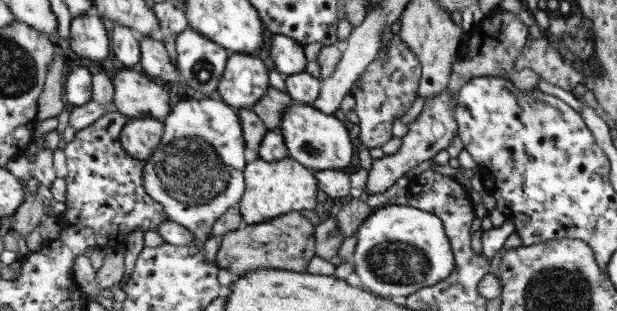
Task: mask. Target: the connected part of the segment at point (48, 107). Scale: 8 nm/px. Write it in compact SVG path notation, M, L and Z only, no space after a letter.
M54 54L52 62L48 64L48 70L46 70L42 92L37 98L36 122L46 120L46 118L54 118L62 112L62 108L64 108L62 84L62 59L59 54Z

